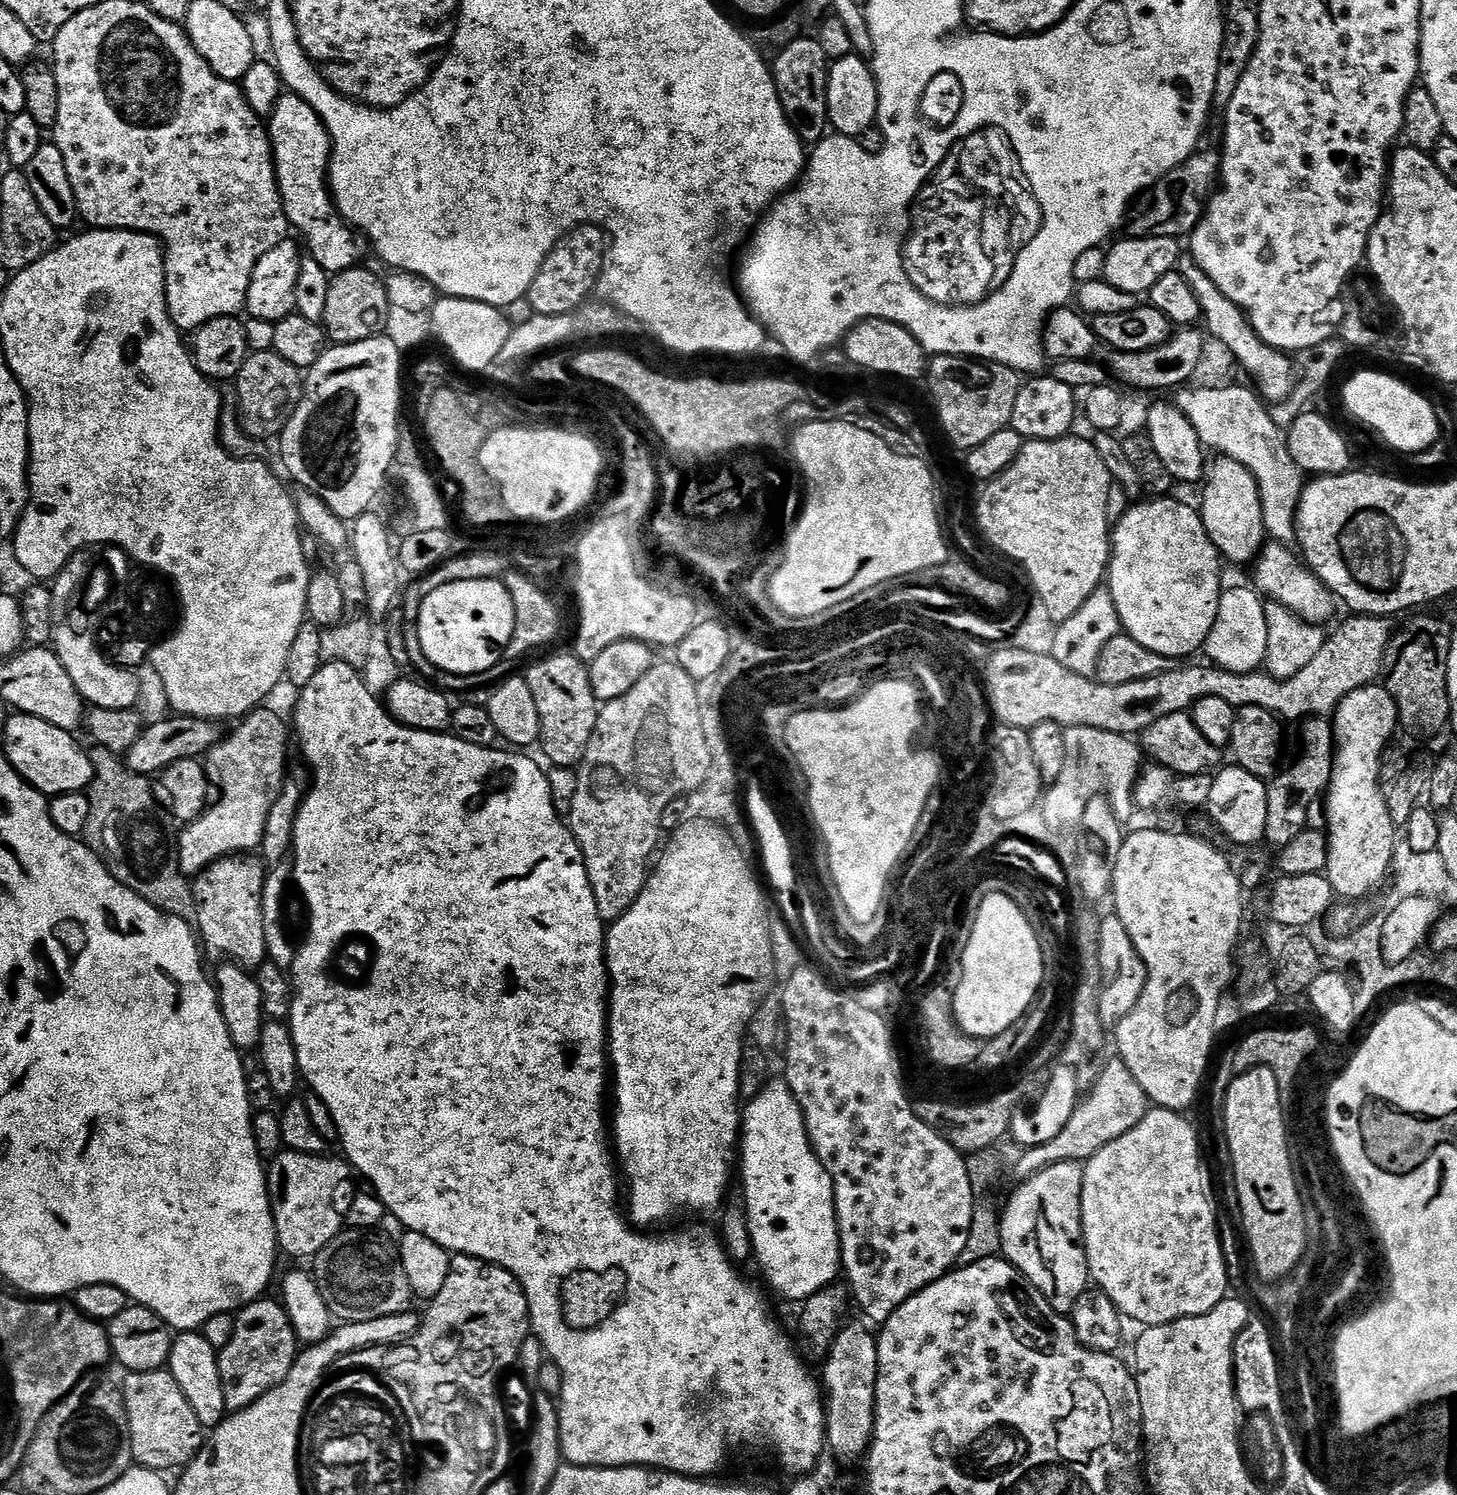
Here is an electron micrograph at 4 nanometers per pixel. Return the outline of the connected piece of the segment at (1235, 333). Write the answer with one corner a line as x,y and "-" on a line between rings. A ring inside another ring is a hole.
1191,258
1181,259
1178,271
1184,275
1186,282
1190,282
1194,294
1198,294
1198,302
1202,313
1202,324
1209,337
1216,337
1226,344
1232,351
1235,363
1241,368
1244,367
1250,375
1256,379
1255,387
1259,395
1263,397
1269,405
1279,404
1291,394
1292,389
1298,381
1298,372
1294,367
1293,361
1277,348
1271,348
1269,344
1264,344
1258,338
1258,334
1248,322
1248,316
1218,286
1214,286
1210,274
1202,270
1196,261
-
1208,327
1208,328
1207,328
-
1290,360
1290,361
1288,361

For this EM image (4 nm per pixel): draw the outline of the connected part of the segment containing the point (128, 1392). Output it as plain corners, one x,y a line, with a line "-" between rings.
167,1370
128,1372
125,1377
124,1384
122,1380
122,1391
126,1414
128,1415
133,1461
139,1467
152,1468
161,1474
168,1474
171,1468
183,1469
204,1447
206,1429
198,1422
198,1414
194,1414
190,1402
186,1402
186,1394
182,1394
182,1386
178,1386
172,1373

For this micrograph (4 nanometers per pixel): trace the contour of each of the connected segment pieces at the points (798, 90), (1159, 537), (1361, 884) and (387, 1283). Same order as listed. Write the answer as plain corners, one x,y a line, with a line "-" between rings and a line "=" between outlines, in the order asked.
801,38
790,42
790,46
786,46
786,50
782,50
782,54
778,54
771,65
782,110
788,115
792,129
808,146
823,140
830,128
826,102
829,67
828,55
822,50
819,39
816,38
812,40
=
1148,498
1143,502
1133,503
1125,511
1124,517
1121,520
1115,521
1114,531
1110,536
1112,541
1112,554
1108,562
1106,587
1108,587
1110,594
1114,598
1114,606
1118,606
1121,629
1127,635
1132,636
1134,642
1142,642
1142,646
1146,646
1146,650
1154,650
1154,654
1162,654
1170,661
1180,662
1183,661
1180,660
1183,656
1192,656
1195,652
1199,653
1203,649
1206,638
1218,618
1218,602
1220,601
1222,591
1222,585
1220,585
1220,564
1222,565
1222,557
1214,546
1214,542
1210,542
1210,534
1206,534
1206,526
1202,522
1199,511
1193,505
1191,508
1190,505
1183,504
1180,500
1172,499
=
1379,683
1368,684
1365,688
1346,694
1346,698
1342,698
1342,702
1336,707
1332,720
1336,754
1332,757
1332,781
1328,783
1326,793
1328,861
1324,872
1337,897
1360,900
1363,896
1370,895
1387,876
1389,879
1393,871
1393,860
1398,847
1398,828
1391,821
1385,785
1380,785
1380,763
1384,760
1384,751
1387,750
1392,735
1398,732
1399,723
1400,715
1394,698
1388,693
1387,687
=
341,1230
314,1258
313,1264
316,1265
310,1268
311,1275
316,1281
329,1312
337,1321
345,1324
370,1322
378,1318
396,1316
413,1307
414,1297
410,1278
406,1278
406,1270
402,1270
400,1249
379,1231

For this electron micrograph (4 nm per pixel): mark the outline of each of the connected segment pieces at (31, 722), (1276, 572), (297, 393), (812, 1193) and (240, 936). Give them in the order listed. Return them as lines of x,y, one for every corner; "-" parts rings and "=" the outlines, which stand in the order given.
12,714
2,733
2,750
14,770
31,788
38,789
45,796
61,796
71,792
84,792
92,783
90,758
84,748
80,749
77,737
37,716
=
1265,543
1254,561
1254,569
1256,568
1254,587
1261,597
1267,598
1271,603
1286,606
1308,624
1327,625
1327,620
1335,614
1338,607
1336,596
1312,573
1304,560
1290,549
1292,548
1287,543
=
252,352
234,381
236,408
245,434
256,440
279,437
300,404
304,382
301,369
290,366
290,362
276,352
=
784,1078
769,1079
766,1087
758,1093
754,1099
747,1101
742,1112
742,1139
738,1145
738,1168
744,1171
744,1196
742,1203
748,1215
750,1238
752,1239
752,1255
755,1263
760,1263
760,1272
764,1280
784,1300
797,1300
803,1302
809,1300
818,1290
827,1288
837,1283
842,1272
840,1263
840,1235
838,1234
838,1222
836,1221
836,1203
834,1202
834,1186
830,1174
822,1166
822,1162
814,1154
812,1144
808,1140
808,1131
804,1125
804,1115
794,1098
794,1094
788,1089
788,1081
=
241,854
226,856
208,868
204,868
191,881
194,902
196,903
195,927
198,929
198,940
203,951
208,952
216,962
236,964
245,970
261,968
268,960
266,950
266,930
262,926
262,894
266,865
259,855

